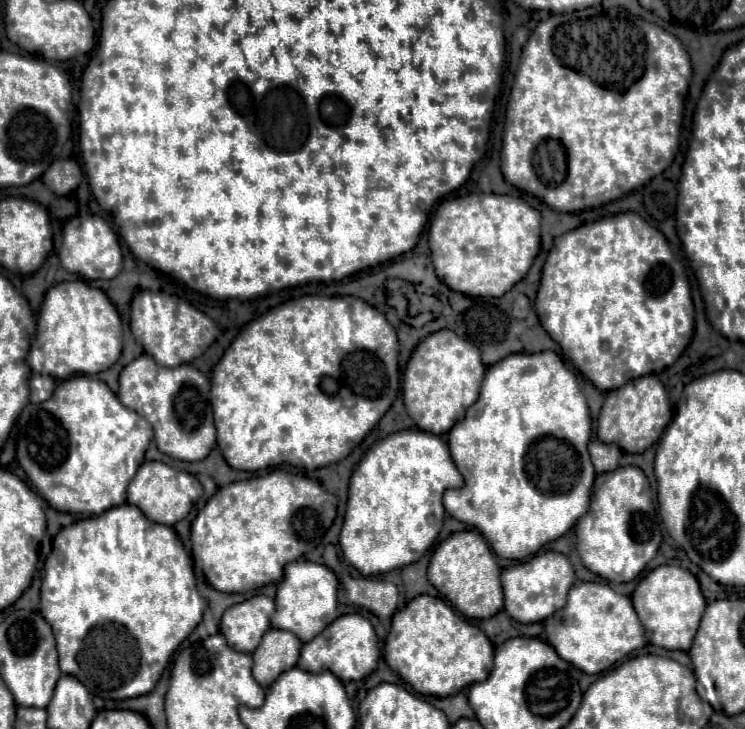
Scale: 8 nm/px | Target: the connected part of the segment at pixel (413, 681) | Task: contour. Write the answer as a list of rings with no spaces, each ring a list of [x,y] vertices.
[[[418,595],[392,617],[392,627],[384,645],[384,659],[414,691],[422,695],[448,697],[464,691],[476,681],[484,681],[492,671],[494,645],[490,639],[450,605],[438,597]]]

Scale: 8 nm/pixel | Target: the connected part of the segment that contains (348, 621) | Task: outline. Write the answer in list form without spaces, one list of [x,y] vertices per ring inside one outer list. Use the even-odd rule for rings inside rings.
[[[348,613],[334,619],[320,635],[316,635],[316,639],[302,645],[298,667],[312,673],[328,669],[340,681],[358,681],[376,669],[378,657],[380,657],[378,639],[372,623],[358,613]]]

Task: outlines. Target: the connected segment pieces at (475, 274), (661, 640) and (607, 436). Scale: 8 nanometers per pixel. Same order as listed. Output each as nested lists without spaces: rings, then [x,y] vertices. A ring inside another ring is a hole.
[[[470,193],[446,199],[430,221],[428,245],[436,275],[452,291],[470,297],[500,297],[518,283],[540,251],[540,213],[524,199]]]
[[[660,565],[638,583],[636,591],[632,593],[632,605],[644,625],[644,635],[652,645],[670,651],[674,649],[688,651],[698,631],[706,599],[700,593],[698,579],[688,569],[676,565]]]
[[[644,375],[606,395],[598,415],[596,435],[604,443],[616,443],[626,453],[642,453],[656,439],[660,439],[670,419],[672,419],[672,405],[664,385],[656,375]]]

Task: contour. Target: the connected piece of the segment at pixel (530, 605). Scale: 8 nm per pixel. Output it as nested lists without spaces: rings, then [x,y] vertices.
[[[544,551],[530,557],[524,563],[512,565],[502,571],[504,587],[504,611],[520,623],[538,623],[560,611],[566,603],[568,589],[574,583],[574,569],[566,555],[558,551]]]

